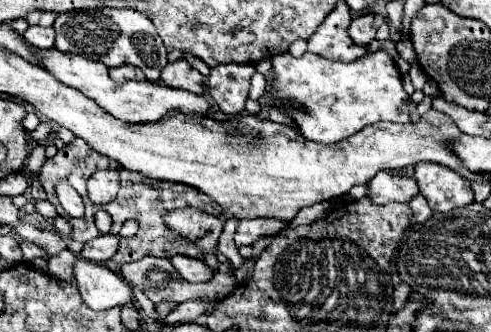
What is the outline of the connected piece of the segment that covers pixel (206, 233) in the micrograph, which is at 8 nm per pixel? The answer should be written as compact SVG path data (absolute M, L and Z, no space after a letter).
M185 207L185 209L167 211L163 215L163 223L167 229L175 231L179 237L195 243L199 247L199 251L203 253L203 261L211 269L217 269L219 261L217 261L215 249L219 243L219 235L223 231L221 219L217 219L209 213L203 213L199 209Z

